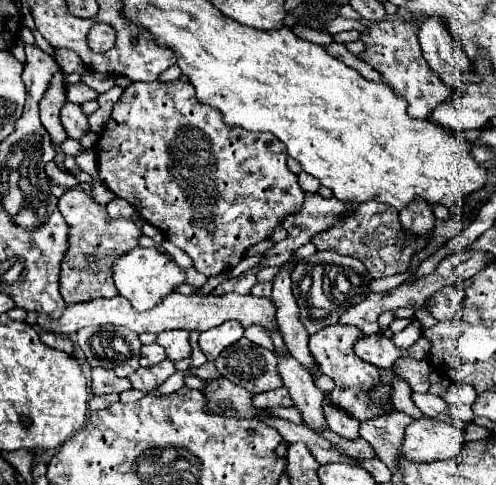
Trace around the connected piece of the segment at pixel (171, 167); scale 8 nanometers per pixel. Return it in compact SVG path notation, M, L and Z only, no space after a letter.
M184 81L132 83L128 89L124 89L120 101L112 109L108 123L104 125L104 131L100 133L100 139L96 143L96 151L98 151L98 173L100 173L102 183L112 193L116 193L116 197L122 197L130 205L134 205L134 209L140 213L140 217L144 221L158 227L160 231L166 231L164 233L166 239L170 239L176 247L180 247L192 259L196 271L206 275L206 277L212 277L212 275L218 275L226 269L236 267L246 257L246 251L252 245L268 239L276 225L280 225L288 215L298 213L302 209L302 203L306 197L306 193L298 185L298 177L286 165L288 153L286 153L286 149L282 149L282 141L278 141L278 137L274 137L272 133L250 133L246 129L226 125L222 121L222 113L218 113L218 109L210 109L210 105L202 105L194 97L194 87L190 83L184 83Z

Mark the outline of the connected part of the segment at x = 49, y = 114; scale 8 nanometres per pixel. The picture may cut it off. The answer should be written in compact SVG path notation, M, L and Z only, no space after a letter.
M58 71L50 81L50 89L46 89L44 97L40 99L42 125L46 127L56 145L60 145L66 139L66 131L60 123L60 109L64 103L66 103L66 81L64 73Z

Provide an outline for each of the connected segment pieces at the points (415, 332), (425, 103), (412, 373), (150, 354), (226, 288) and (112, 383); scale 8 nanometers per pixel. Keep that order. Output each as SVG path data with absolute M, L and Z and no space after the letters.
M414 319L404 331L400 331L400 333L394 333L394 337L392 337L392 341L398 345L398 347L402 347L402 349L408 349L410 345L414 345L418 339L420 339L420 335L422 335L422 325L420 325L420 321L418 319Z
M420 17L412 21L402 19L386 19L378 23L370 23L366 33L360 39L366 45L366 51L360 55L362 61L370 63L382 75L382 81L390 85L398 95L408 101L408 115L414 119L428 119L430 113L452 95L452 89L442 83L442 79L428 67L426 59L422 57L422 49L418 43L418 29Z
M402 357L394 365L394 371L404 375L404 379L410 383L412 391L418 391L418 393L428 391L428 387L430 387L428 375L432 371L432 365L428 361L416 361L412 357Z
M152 343L152 345L144 345L142 347L142 355L140 355L140 365L142 367L148 367L148 365L156 365L160 361L166 359L166 353L164 349L158 345L158 343Z
M254 267L254 269L248 269L246 273L242 273L240 277L236 277L236 279L228 279L228 281L224 281L222 285L218 285L212 293L240 293L240 295L248 295L250 293L250 289L252 289L252 285L258 281L256 279L256 273L258 273L258 269Z
M92 369L92 393L94 395L122 393L126 389L130 389L128 379L116 377L116 373L110 373L110 369Z

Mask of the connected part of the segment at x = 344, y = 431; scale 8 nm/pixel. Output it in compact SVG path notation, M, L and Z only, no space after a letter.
M328 397L324 399L324 417L326 417L330 429L332 429L336 435L340 435L340 437L344 437L344 439L350 439L350 441L360 437L360 433L358 433L360 423L354 421L348 413L342 413L342 411L336 409L334 405L330 405L330 399L328 399Z

